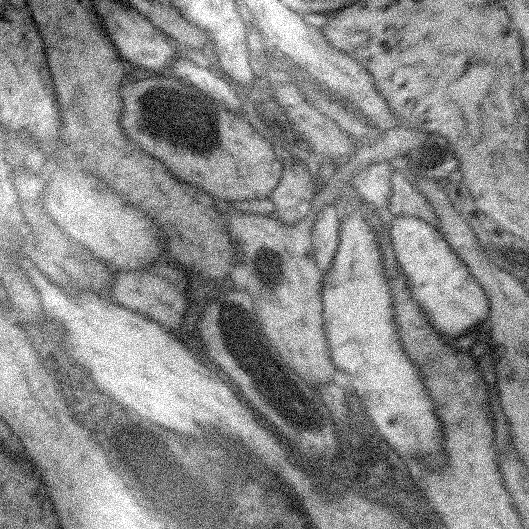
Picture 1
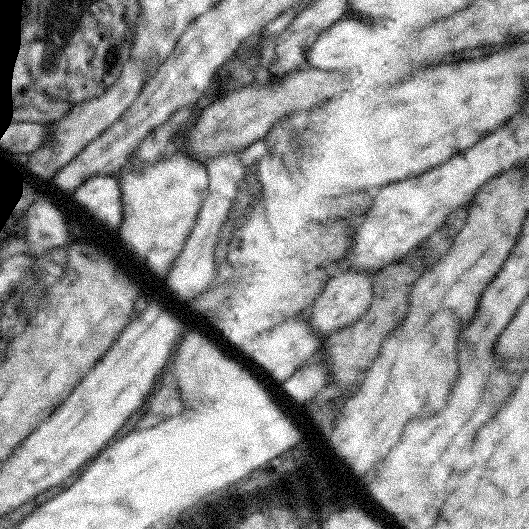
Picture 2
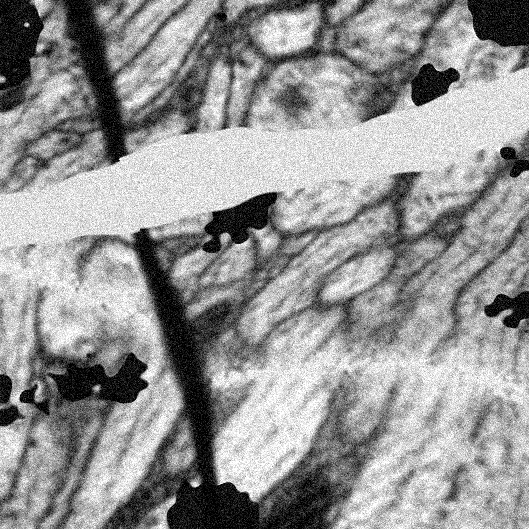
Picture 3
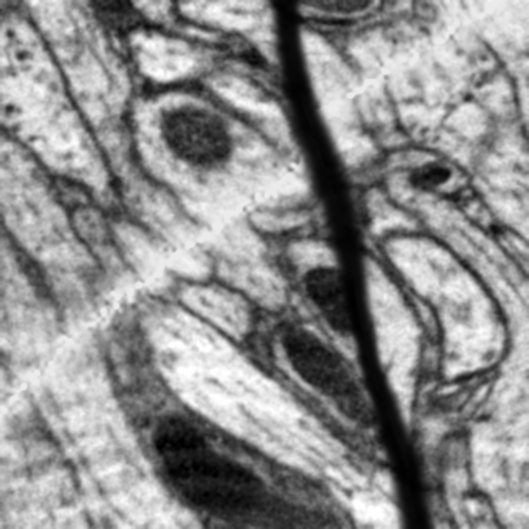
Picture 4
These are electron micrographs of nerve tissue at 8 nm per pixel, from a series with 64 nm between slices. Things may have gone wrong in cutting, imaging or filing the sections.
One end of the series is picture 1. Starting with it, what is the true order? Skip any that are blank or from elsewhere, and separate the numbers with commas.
1, 4, 3, 2

